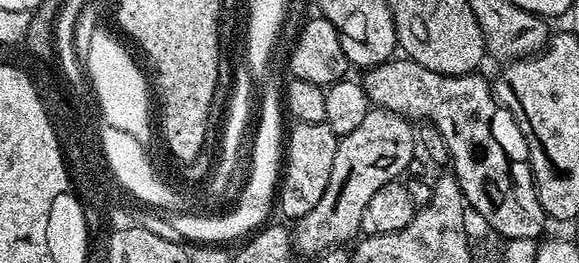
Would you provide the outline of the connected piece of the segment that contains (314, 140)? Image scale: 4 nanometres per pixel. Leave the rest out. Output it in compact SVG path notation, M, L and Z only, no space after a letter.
M297 122L292 128L294 129L289 130L286 139L286 160L278 189L278 209L280 207L290 221L297 221L309 214L318 205L319 199L322 199L326 184L329 183L338 138L324 122L318 124Z

